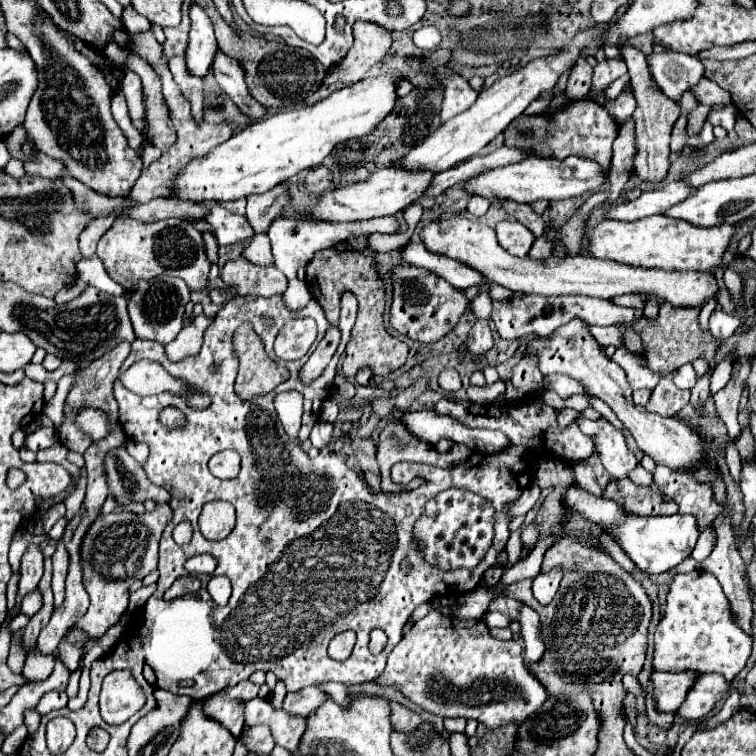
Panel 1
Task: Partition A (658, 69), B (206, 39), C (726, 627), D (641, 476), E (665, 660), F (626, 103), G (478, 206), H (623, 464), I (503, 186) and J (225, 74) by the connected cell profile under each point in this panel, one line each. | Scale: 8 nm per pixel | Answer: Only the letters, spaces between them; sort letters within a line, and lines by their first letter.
A
B
C E
D
F
G
H
I
J

